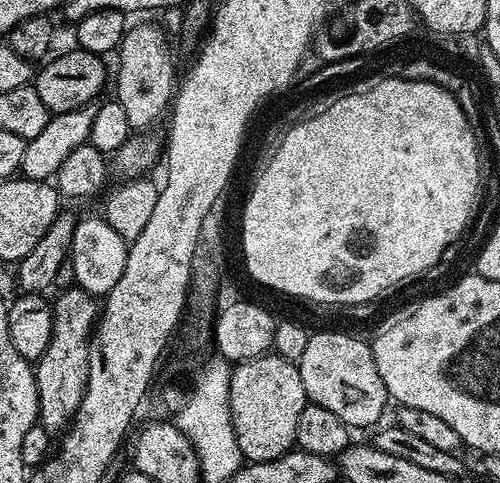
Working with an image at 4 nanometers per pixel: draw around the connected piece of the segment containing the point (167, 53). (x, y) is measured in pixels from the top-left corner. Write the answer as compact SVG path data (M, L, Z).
M143 22L140 26L132 25L127 33L123 35L121 44L117 51L119 57L119 71L115 74L115 94L114 101L121 104L121 109L125 111L125 116L129 119L132 131L147 132L159 117L168 113L173 101L173 95L177 89L177 74L175 78L175 58L171 55L171 46L167 43L167 38L163 35L163 30L159 26L154 26L151 22Z

